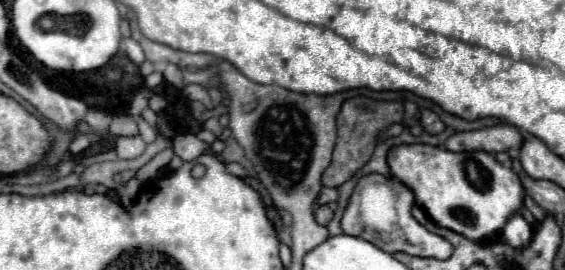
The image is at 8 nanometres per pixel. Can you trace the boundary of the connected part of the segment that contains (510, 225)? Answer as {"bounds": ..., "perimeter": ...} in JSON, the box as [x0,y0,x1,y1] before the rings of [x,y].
{"bounds":[502,214,532,246],"perimeter":[[[514,214],[504,224],[502,236],[510,246],[526,246],[532,238],[532,228],[520,214]]]}

